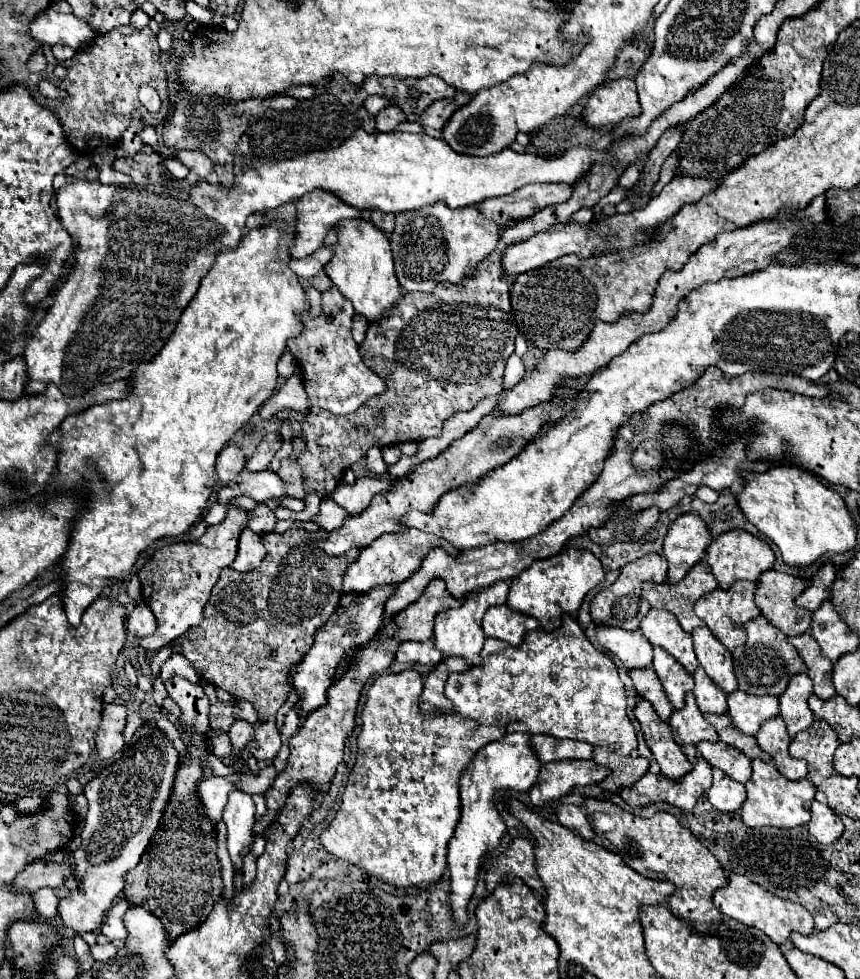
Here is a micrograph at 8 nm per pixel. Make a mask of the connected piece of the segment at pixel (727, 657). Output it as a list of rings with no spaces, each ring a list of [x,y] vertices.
[[[700,627],[690,633],[694,639],[694,651],[708,673],[708,677],[726,693],[732,693],[738,689],[734,669],[732,669],[732,655],[724,645],[710,633],[708,627]]]

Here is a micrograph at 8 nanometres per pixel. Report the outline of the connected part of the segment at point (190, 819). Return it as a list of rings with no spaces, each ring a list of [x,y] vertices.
[[[174,677],[166,683],[168,695],[172,697],[172,701],[180,707],[180,727],[182,731],[190,737],[190,745],[188,745],[188,753],[180,755],[180,767],[176,771],[176,783],[172,785],[172,799],[168,801],[168,807],[164,809],[164,815],[160,819],[160,827],[156,829],[156,835],[152,835],[152,843],[148,845],[148,851],[142,855],[140,863],[128,871],[124,875],[124,899],[132,905],[140,905],[148,911],[152,911],[152,915],[156,915],[162,923],[164,929],[168,931],[168,939],[174,941],[176,937],[184,935],[184,931],[192,931],[196,927],[200,927],[200,923],[204,923],[204,919],[210,915],[214,903],[222,897],[222,875],[220,875],[220,861],[216,855],[216,823],[212,823],[212,819],[208,819],[208,815],[204,815],[204,809],[200,807],[200,795],[196,791],[198,781],[200,779],[208,779],[212,777],[212,769],[208,763],[208,697],[204,693],[204,689],[200,685],[194,685],[182,677]]]

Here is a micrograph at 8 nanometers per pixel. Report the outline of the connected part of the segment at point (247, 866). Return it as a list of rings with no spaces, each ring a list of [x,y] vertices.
[[[248,853],[244,859],[244,885],[252,883],[254,877],[256,877],[256,857],[252,853]]]

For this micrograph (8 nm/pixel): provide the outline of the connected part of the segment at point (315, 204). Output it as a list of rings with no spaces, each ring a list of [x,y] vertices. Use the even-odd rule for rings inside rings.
[[[312,191],[296,201],[296,239],[290,245],[290,255],[294,259],[304,259],[312,255],[320,245],[332,225],[340,219],[356,219],[360,211],[342,203],[328,191]]]

